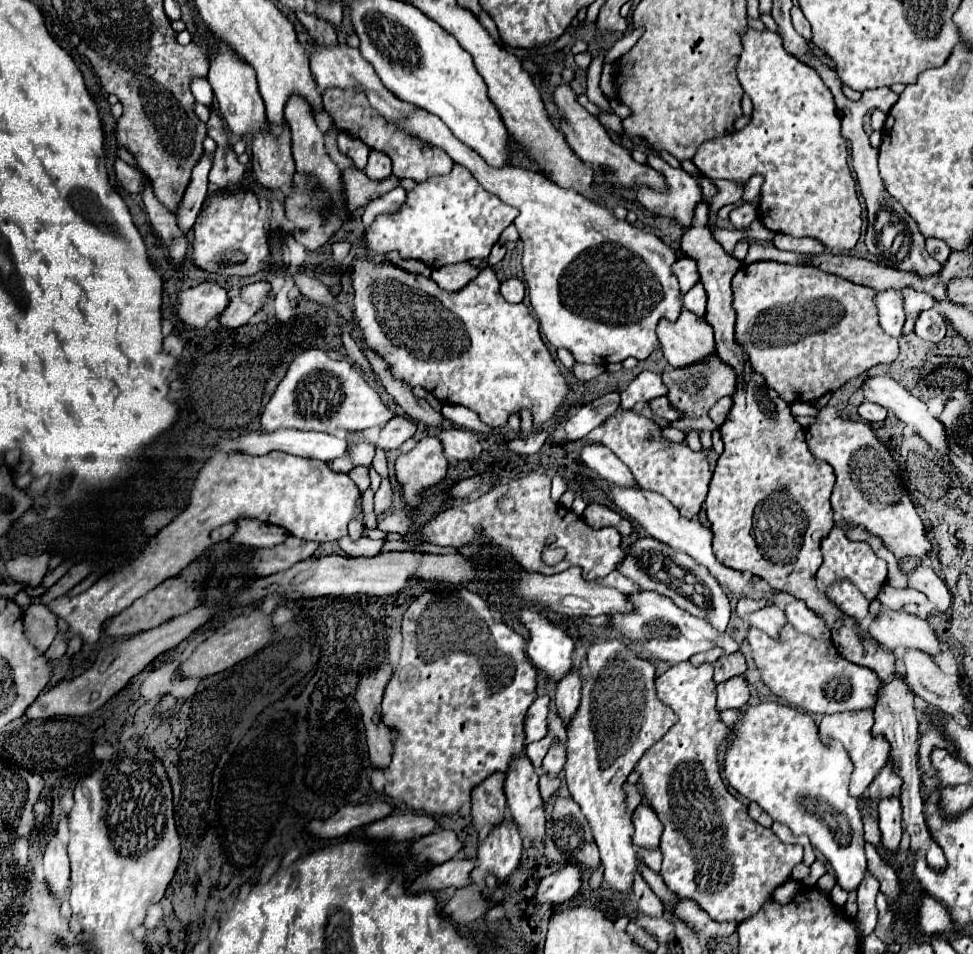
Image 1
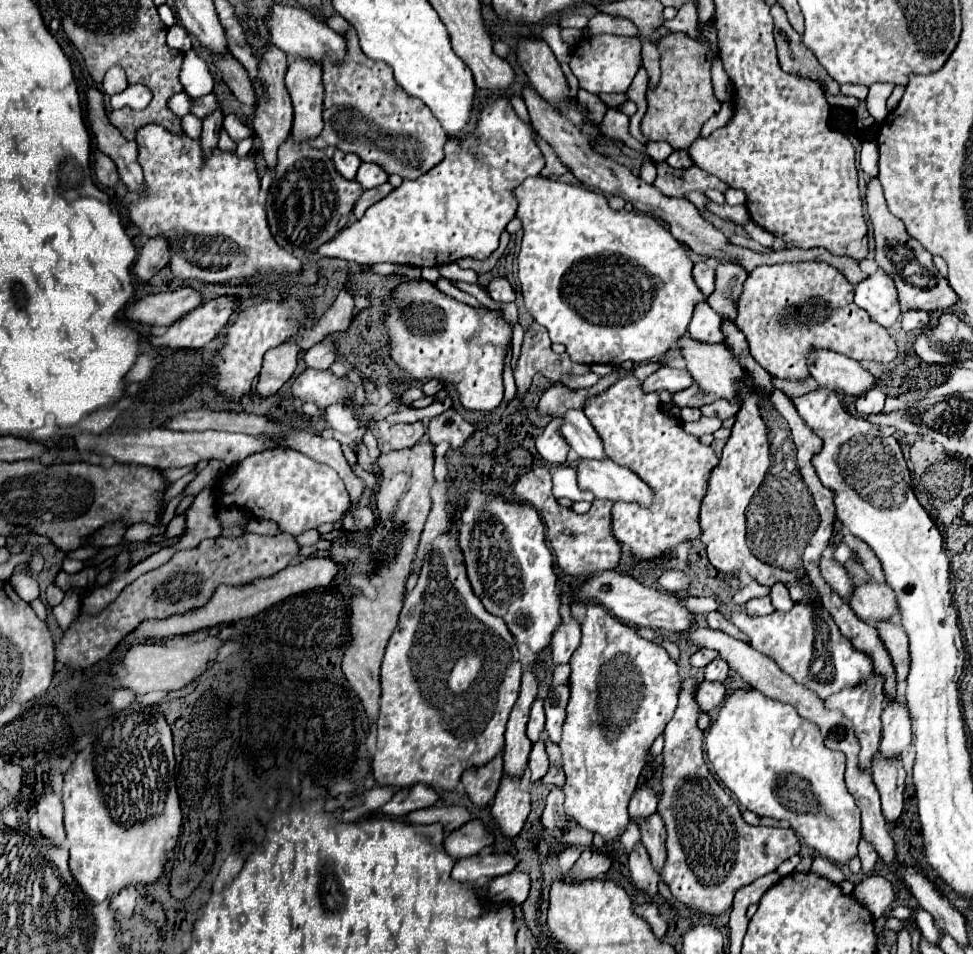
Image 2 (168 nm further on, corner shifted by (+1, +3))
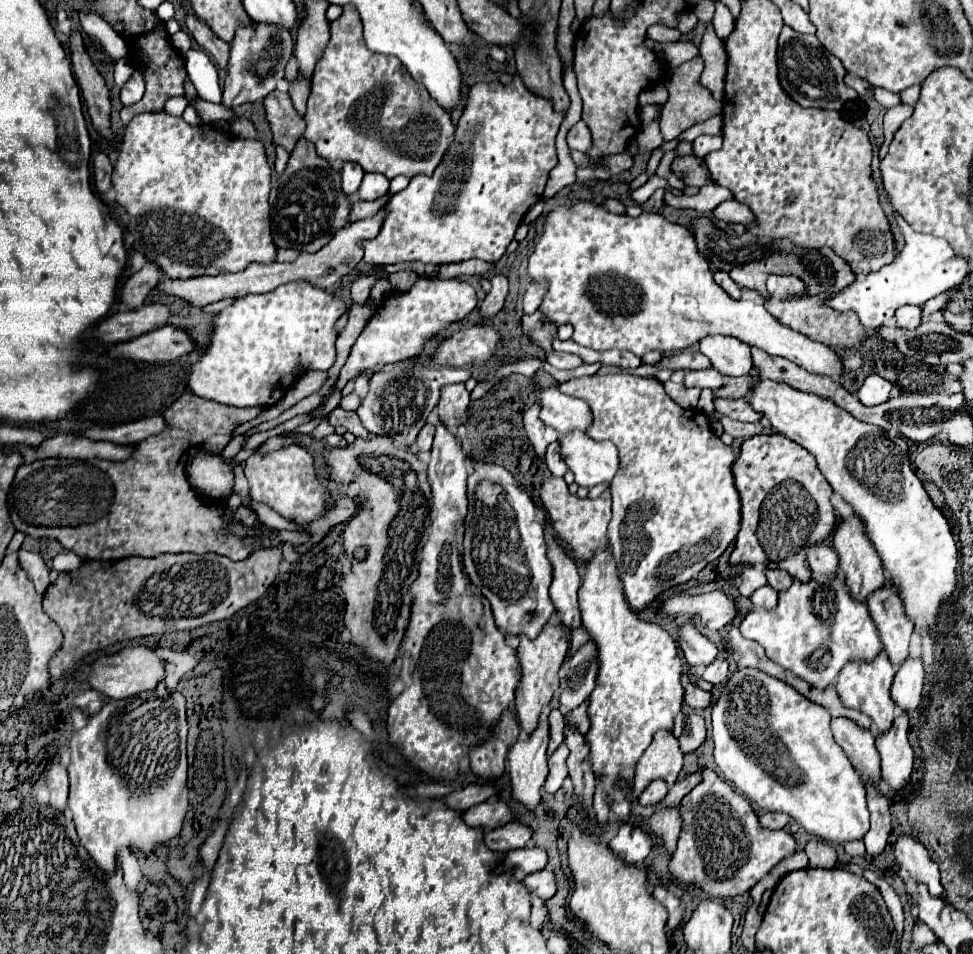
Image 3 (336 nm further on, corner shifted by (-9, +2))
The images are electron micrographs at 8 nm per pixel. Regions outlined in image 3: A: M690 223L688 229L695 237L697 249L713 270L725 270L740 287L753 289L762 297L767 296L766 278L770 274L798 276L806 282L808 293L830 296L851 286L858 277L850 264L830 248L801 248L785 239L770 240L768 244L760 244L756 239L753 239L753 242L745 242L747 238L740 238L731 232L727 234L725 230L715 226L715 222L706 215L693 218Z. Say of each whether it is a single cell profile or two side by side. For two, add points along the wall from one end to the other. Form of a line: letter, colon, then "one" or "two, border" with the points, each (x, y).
A: one

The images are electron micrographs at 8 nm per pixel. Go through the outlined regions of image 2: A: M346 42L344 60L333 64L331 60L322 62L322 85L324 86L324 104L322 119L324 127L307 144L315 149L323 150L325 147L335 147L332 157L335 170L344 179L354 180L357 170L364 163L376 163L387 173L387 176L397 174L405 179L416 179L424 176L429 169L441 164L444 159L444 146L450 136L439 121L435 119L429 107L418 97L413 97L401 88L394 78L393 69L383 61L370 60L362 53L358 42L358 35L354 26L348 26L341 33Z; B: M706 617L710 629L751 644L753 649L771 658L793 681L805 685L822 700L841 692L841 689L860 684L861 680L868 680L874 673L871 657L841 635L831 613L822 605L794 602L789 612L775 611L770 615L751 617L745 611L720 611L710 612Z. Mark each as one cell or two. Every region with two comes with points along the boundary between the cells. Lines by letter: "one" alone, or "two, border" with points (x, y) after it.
A: two, border (336, 150), (352, 152), (361, 162)
B: two, border (725, 613), (725, 617), (748, 636), (750, 643)

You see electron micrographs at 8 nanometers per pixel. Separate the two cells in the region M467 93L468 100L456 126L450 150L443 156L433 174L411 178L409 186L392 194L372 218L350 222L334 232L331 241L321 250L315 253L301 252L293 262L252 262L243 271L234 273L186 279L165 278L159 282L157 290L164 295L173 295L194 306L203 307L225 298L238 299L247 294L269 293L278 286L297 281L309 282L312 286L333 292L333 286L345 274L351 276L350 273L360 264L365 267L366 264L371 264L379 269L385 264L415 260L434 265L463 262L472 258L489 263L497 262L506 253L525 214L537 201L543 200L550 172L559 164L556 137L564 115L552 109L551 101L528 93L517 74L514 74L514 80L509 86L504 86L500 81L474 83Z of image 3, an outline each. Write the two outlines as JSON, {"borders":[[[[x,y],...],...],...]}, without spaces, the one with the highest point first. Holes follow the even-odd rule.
{"borders":[[[[514,74],[514,80],[509,86],[504,86],[500,81],[474,83],[467,93],[468,100],[466,100],[465,109],[456,126],[450,150],[443,156],[441,163],[435,168],[433,174],[430,176],[417,175],[411,178],[409,186],[396,194],[392,194],[388,201],[386,201],[384,205],[384,220],[382,221],[379,233],[373,239],[365,239],[360,244],[364,251],[362,258],[363,266],[367,267],[366,264],[371,264],[371,266],[376,266],[375,268],[379,269],[381,266],[385,266],[385,264],[415,260],[426,264],[440,265],[463,262],[472,258],[489,263],[497,262],[506,253],[507,247],[511,244],[513,236],[515,236],[515,230],[524,221],[525,214],[537,201],[543,200],[543,193],[547,186],[550,172],[559,164],[556,151],[556,137],[559,127],[564,120],[564,115],[552,109],[551,101],[546,101],[544,98],[535,97],[533,93],[528,93],[523,81],[520,81],[520,77],[517,74]]],[[[384,207],[372,218],[365,218],[357,222],[350,222],[343,226],[338,232],[334,232],[331,241],[327,242],[321,250],[315,253],[301,252],[297,259],[293,262],[279,263],[272,262],[270,264],[260,264],[252,262],[248,264],[243,271],[234,273],[221,273],[215,276],[203,276],[186,279],[168,279],[165,278],[159,282],[157,290],[164,295],[173,295],[187,300],[197,307],[207,306],[219,302],[225,298],[242,298],[247,294],[265,294],[275,290],[278,286],[289,284],[289,282],[305,281],[318,286],[322,290],[333,292],[333,286],[347,274],[356,269],[356,266],[362,264],[364,251],[360,244],[365,239],[373,239],[379,233],[384,220]]]]}

